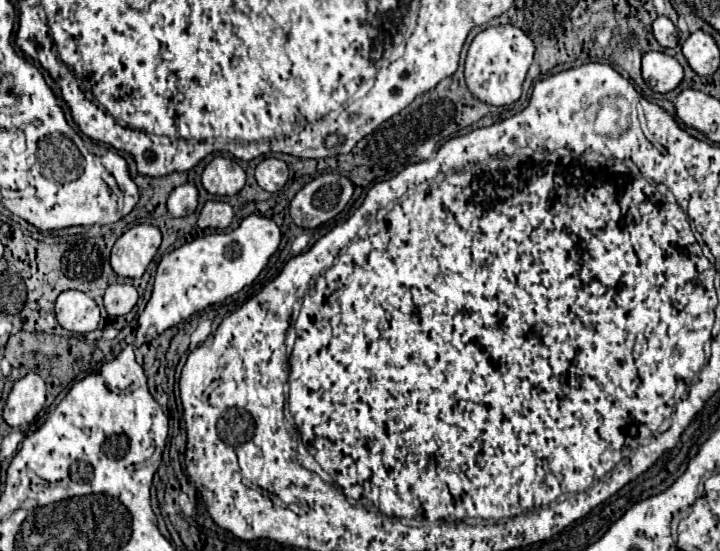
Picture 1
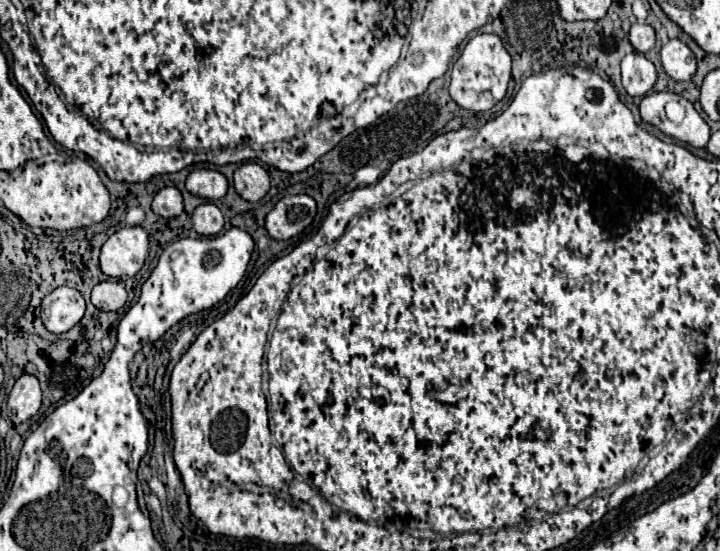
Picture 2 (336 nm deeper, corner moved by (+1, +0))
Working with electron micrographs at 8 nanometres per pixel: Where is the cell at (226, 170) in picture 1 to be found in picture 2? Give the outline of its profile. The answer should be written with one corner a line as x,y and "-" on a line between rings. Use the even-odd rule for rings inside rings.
201,168
201,170
193,170
187,176
185,188
201,198
209,198
209,200
219,200
227,194
229,190
229,180
211,168

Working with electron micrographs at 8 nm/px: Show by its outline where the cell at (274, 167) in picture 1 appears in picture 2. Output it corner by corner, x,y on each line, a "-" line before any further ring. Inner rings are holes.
245,162
235,170
235,190
249,202
259,202
267,192
271,178
257,162

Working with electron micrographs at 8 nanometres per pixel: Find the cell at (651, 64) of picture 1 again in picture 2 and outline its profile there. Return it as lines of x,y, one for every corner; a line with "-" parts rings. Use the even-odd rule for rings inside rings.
639,52
627,54
623,58
621,76
623,76
623,86
631,96
645,96
657,82
655,64

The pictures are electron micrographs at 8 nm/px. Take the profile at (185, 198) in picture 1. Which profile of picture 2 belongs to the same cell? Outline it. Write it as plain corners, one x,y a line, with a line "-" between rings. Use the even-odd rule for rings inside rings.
167,186
163,190
157,192
157,196
153,198
151,204
153,212
163,216
163,218
175,218
183,212
183,196
179,192
179,188
175,186

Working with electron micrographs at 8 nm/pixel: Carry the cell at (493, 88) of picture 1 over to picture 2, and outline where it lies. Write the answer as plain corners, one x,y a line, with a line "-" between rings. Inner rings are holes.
477,34
465,44
459,60
453,64
449,94
461,108
483,112
491,110
499,100
505,98
509,80
511,80
511,56
505,50
503,40
497,34

